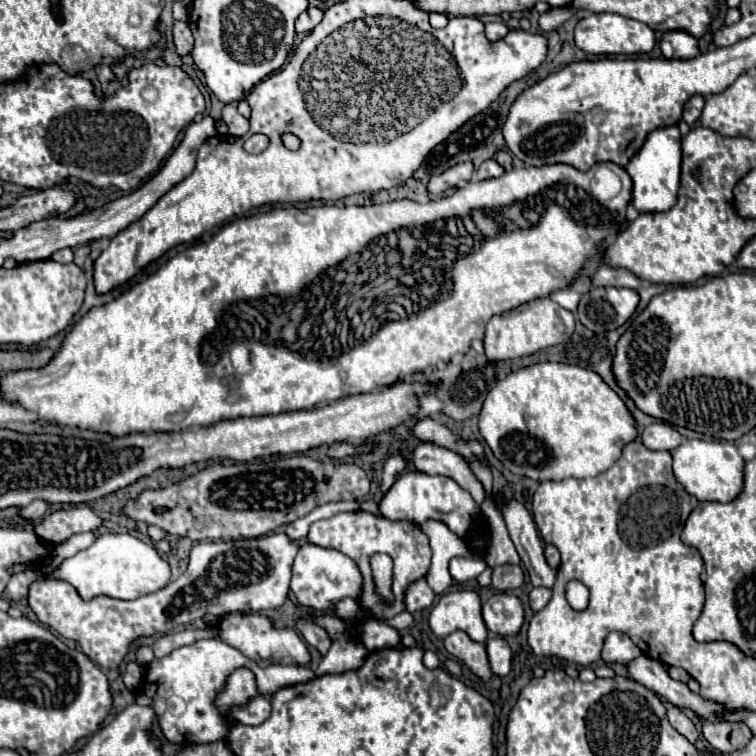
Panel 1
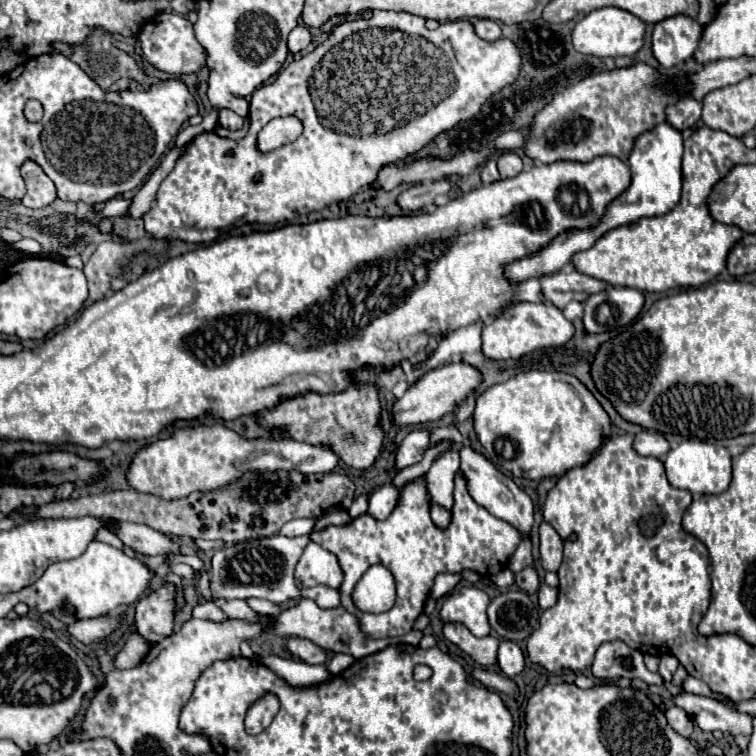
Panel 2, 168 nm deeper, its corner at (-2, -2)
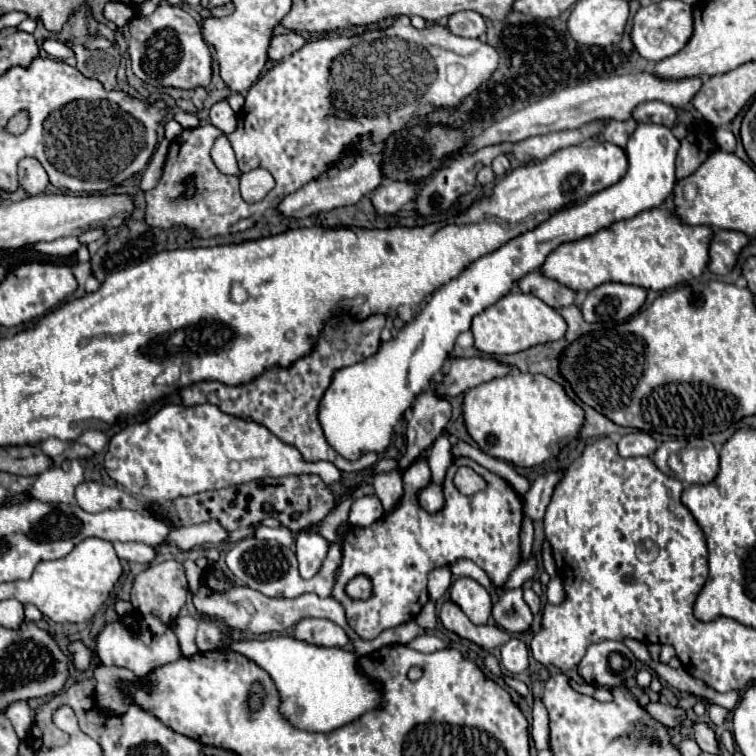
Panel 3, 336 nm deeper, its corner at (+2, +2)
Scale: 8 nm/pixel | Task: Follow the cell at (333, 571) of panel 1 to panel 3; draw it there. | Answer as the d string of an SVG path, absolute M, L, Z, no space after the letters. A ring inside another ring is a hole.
M300 532L296 538L296 556L300 564L300 576L312 578L316 572L320 572L320 564L324 562L324 556L328 554L328 542L320 534L308 534Z

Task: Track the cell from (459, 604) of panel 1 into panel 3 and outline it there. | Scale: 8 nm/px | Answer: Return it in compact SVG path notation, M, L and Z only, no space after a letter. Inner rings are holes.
M458 578L450 586L450 600L462 608L472 624L486 624L490 618L492 600L486 588L472 578Z

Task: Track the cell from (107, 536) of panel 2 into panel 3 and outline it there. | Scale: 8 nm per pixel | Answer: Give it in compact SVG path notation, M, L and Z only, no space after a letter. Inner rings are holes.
M114 542L112 546L116 554L128 562L154 562L158 556L156 548L140 542Z

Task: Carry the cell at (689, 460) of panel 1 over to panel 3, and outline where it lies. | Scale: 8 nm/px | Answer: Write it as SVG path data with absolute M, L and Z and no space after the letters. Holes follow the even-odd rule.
M672 438L664 442L656 454L654 464L664 474L678 476L688 484L708 484L720 470L720 458L714 444L706 438Z

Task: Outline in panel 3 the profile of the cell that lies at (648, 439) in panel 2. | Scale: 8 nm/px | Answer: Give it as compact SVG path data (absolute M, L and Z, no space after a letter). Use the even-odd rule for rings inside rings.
M640 430L622 436L620 442L618 442L618 452L624 458L632 458L632 456L652 456L656 452L656 448L658 446L656 446L654 438L650 434L646 434L646 432L640 432Z

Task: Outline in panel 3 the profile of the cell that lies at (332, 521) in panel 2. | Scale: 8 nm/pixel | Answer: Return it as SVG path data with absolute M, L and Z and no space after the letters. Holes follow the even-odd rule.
M248 536L240 542L236 542L228 552L226 552L226 566L230 570L230 574L234 576L234 580L242 586L248 586L252 590L262 592L264 596L276 596L276 598L296 598L300 594L306 592L314 592L320 598L326 598L332 592L334 586L334 572L340 566L340 558L342 551L339 545L331 546L328 550L328 556L320 568L320 572L310 578L304 580L298 574L298 564L296 564L296 554L278 544L276 540L258 540L256 536Z

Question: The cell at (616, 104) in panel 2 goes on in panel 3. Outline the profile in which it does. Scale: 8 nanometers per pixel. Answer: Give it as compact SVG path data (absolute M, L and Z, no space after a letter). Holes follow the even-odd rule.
M630 116L628 120L624 122L618 122L618 120L606 120L606 128L594 136L594 140L608 140L620 148L626 148L626 142L628 142L628 136L636 130L636 120Z

